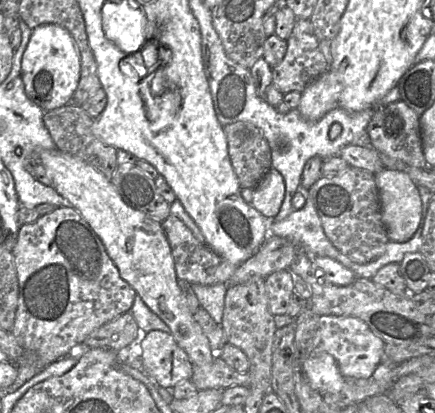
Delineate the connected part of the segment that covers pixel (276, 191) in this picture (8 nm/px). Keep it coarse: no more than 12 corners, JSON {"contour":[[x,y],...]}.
{"contour":[[271,168],[254,189],[250,204],[264,217],[278,214],[284,179]]}

